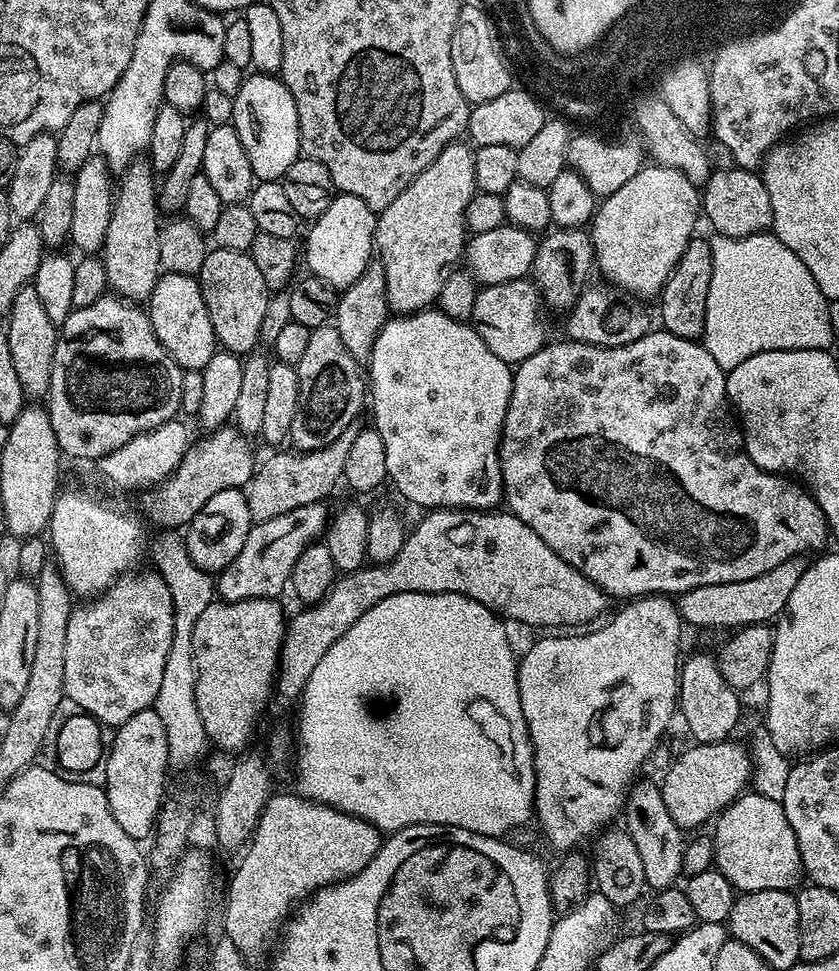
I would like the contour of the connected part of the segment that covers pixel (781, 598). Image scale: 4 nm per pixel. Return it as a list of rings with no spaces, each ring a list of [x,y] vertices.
[[[801,554],[774,566],[774,570],[766,570],[766,574],[758,574],[758,578],[746,578],[746,582],[718,582],[714,586],[694,586],[694,590],[679,593],[680,619],[685,625],[693,624],[696,628],[728,628],[727,630],[775,621],[784,611],[786,602],[790,602],[790,594],[794,594],[794,586],[798,586],[798,578],[806,574],[809,563],[809,557]]]

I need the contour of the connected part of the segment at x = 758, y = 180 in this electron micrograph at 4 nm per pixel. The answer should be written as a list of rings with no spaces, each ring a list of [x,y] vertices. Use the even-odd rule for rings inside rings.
[[[718,167],[702,187],[702,212],[712,223],[717,236],[729,236],[737,240],[769,231],[774,218],[774,206],[770,206],[770,194],[764,185],[763,175],[750,168]]]

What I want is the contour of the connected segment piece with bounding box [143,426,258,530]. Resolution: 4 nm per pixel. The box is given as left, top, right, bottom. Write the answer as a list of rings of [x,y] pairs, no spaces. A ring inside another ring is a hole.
[[[225,426],[204,434],[200,441],[189,443],[184,459],[160,484],[143,493],[144,512],[160,530],[180,530],[194,519],[222,490],[243,489],[252,480],[258,459],[252,453],[253,441],[234,426]]]

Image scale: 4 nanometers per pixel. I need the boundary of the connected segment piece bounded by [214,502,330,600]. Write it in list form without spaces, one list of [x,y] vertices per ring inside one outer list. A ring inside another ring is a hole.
[[[327,503],[298,506],[298,510],[290,510],[286,514],[278,514],[278,518],[270,518],[253,523],[246,534],[246,542],[242,542],[242,550],[238,550],[238,558],[230,562],[215,577],[214,588],[222,600],[249,600],[250,598],[279,597],[280,591],[292,579],[294,562],[302,550],[317,543],[323,537],[330,519],[330,508]]]

